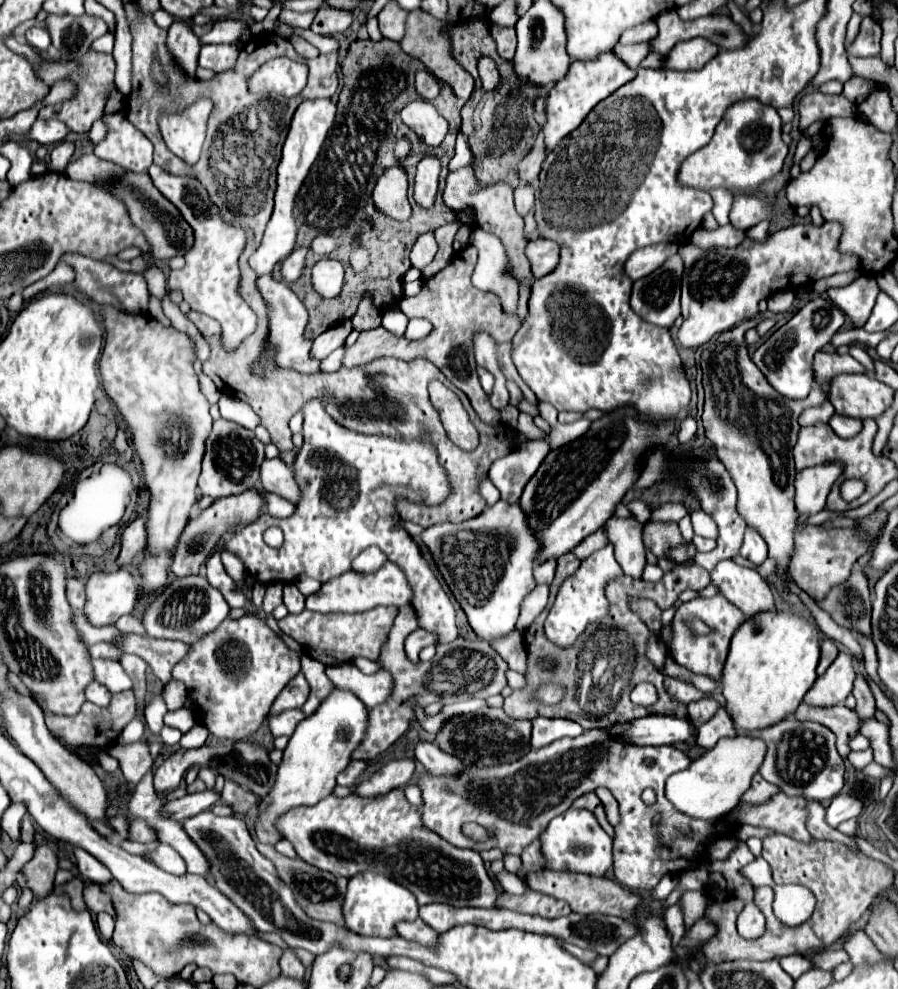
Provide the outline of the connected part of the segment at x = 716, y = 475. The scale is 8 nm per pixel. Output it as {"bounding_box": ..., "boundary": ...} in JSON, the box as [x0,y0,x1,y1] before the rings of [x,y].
{"bounding_box":[633,446,747,560],"boundary":[[[665,446],[649,448],[649,450],[641,456],[641,474],[639,474],[637,482],[633,484],[633,488],[635,488],[637,492],[643,492],[645,488],[651,488],[651,486],[655,486],[655,484],[665,484],[665,482],[667,482],[667,484],[673,484],[673,486],[687,486],[687,488],[695,494],[695,498],[699,500],[701,510],[703,510],[705,514],[709,514],[709,516],[715,520],[717,528],[719,528],[719,538],[717,538],[717,542],[719,542],[719,548],[723,548],[723,552],[721,552],[721,558],[717,558],[717,560],[739,556],[739,548],[741,548],[741,544],[743,544],[743,532],[745,532],[747,524],[743,522],[743,516],[737,512],[737,490],[735,490],[735,484],[733,484],[733,480],[731,480],[731,474],[727,472],[727,468],[721,464],[721,460],[715,460],[715,458],[693,458],[693,460],[691,460],[691,456],[687,456],[687,454],[671,454],[671,456],[669,456],[669,454],[671,454],[671,452],[669,452]]]}

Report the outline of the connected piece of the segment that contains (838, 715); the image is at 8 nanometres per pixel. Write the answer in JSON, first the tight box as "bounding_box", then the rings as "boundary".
{"bounding_box":[793,702,859,758],"boundary":[[[805,702],[793,714],[795,720],[813,720],[827,726],[837,736],[837,750],[845,758],[849,750],[849,740],[859,732],[859,718],[855,718],[855,710],[849,710],[845,704],[835,704],[829,708],[809,706]]]}

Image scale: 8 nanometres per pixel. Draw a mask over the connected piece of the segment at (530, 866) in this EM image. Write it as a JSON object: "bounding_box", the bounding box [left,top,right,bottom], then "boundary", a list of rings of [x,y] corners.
{"bounding_box":[519,842,543,878],"boundary":[[[531,842],[531,846],[527,846],[527,850],[523,850],[521,854],[523,860],[523,872],[519,874],[523,878],[523,874],[527,870],[543,870],[543,858],[539,858],[539,842]]]}

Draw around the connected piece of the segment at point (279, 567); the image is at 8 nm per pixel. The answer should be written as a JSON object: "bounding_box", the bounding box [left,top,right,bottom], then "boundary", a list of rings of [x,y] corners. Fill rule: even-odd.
{"bounding_box":[225,398,457,642],"boundary":[[[319,398],[309,400],[309,404],[303,406],[303,416],[305,416],[305,426],[303,426],[303,438],[305,444],[299,450],[293,472],[295,478],[299,478],[299,486],[303,490],[303,502],[299,508],[295,508],[295,514],[291,518],[273,518],[267,512],[259,522],[253,522],[251,526],[245,526],[243,530],[237,530],[235,534],[225,538],[227,550],[235,552],[247,566],[249,574],[261,582],[293,582],[297,576],[307,574],[319,582],[327,582],[351,568],[351,562],[359,552],[363,552],[369,546],[379,546],[385,556],[399,564],[403,572],[407,574],[407,580],[411,582],[411,588],[415,590],[415,610],[419,616],[419,626],[431,632],[437,632],[441,642],[451,642],[457,638],[457,626],[455,626],[455,608],[441,588],[439,580],[431,572],[429,564],[425,562],[423,556],[419,556],[419,548],[413,540],[409,540],[409,534],[399,526],[399,516],[395,512],[393,500],[397,496],[405,496],[413,502],[423,502],[423,504],[439,504],[443,498],[449,494],[447,486],[447,474],[437,462],[437,446],[429,440],[401,440],[401,438],[391,438],[385,434],[363,434],[349,430],[341,424],[337,424],[327,412],[325,406]],[[269,526],[279,526],[285,534],[285,542],[279,550],[269,548],[263,542],[263,532]]]}

